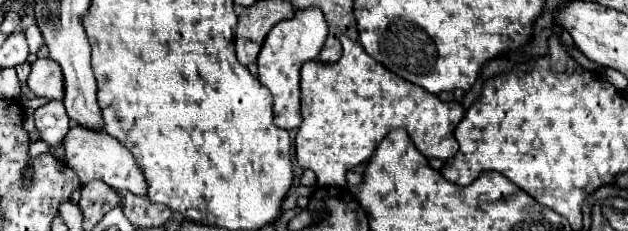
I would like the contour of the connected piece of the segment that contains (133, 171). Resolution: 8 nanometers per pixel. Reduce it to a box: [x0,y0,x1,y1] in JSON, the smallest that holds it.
[64,126,148,196]

